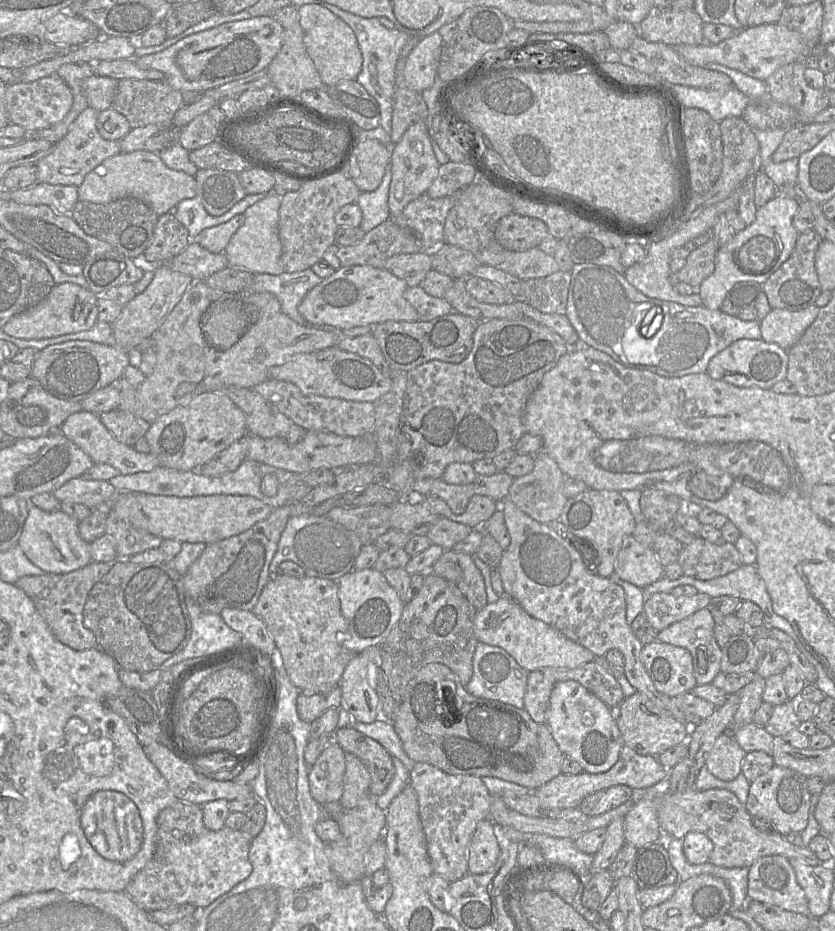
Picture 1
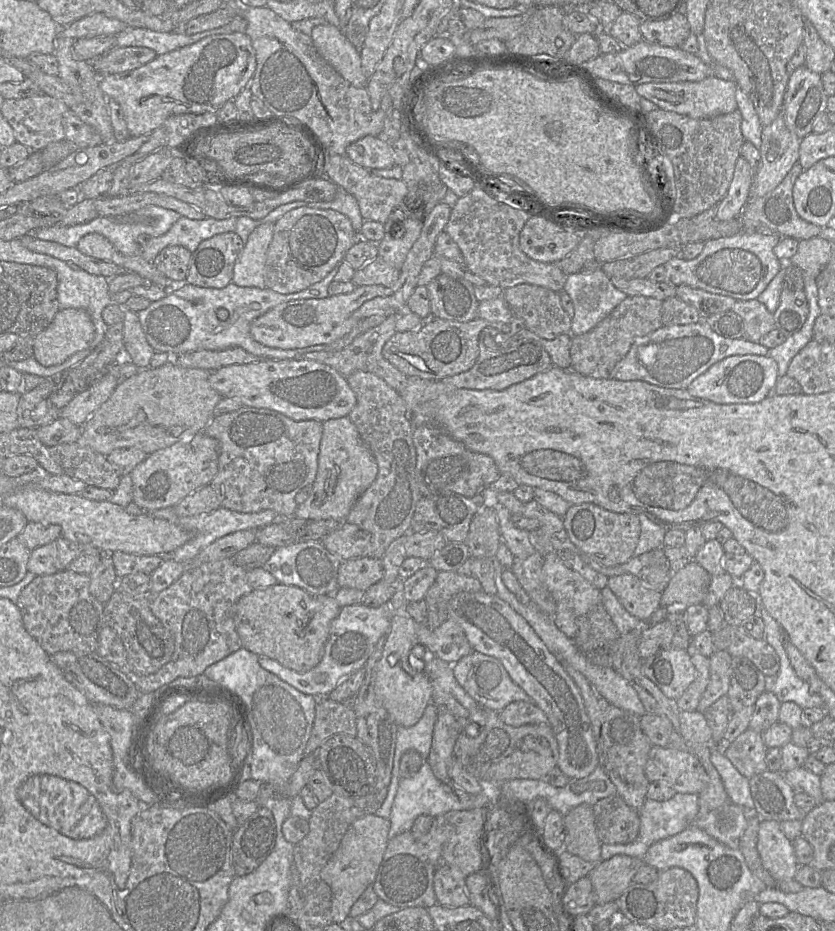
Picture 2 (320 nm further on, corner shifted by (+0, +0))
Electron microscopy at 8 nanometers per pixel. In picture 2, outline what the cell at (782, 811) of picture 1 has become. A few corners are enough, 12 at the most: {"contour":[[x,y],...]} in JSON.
{"contour":[[760,821],[757,851],[776,882],[797,860],[780,822]]}

